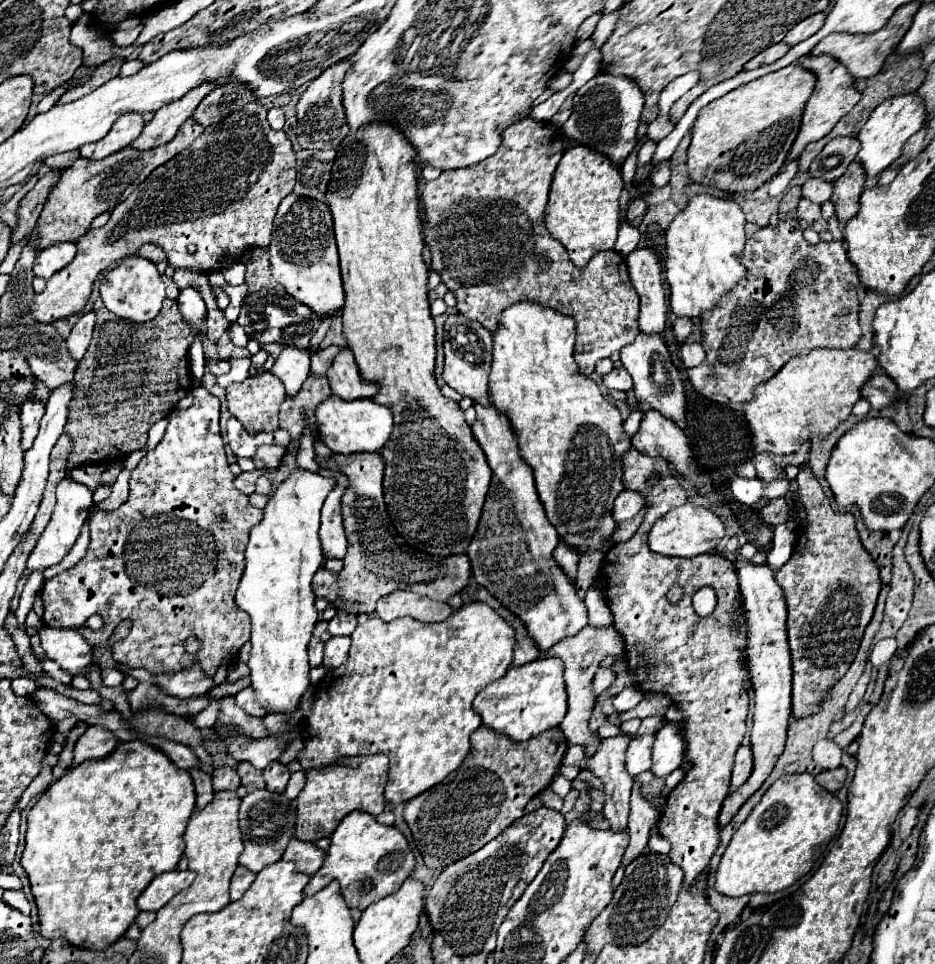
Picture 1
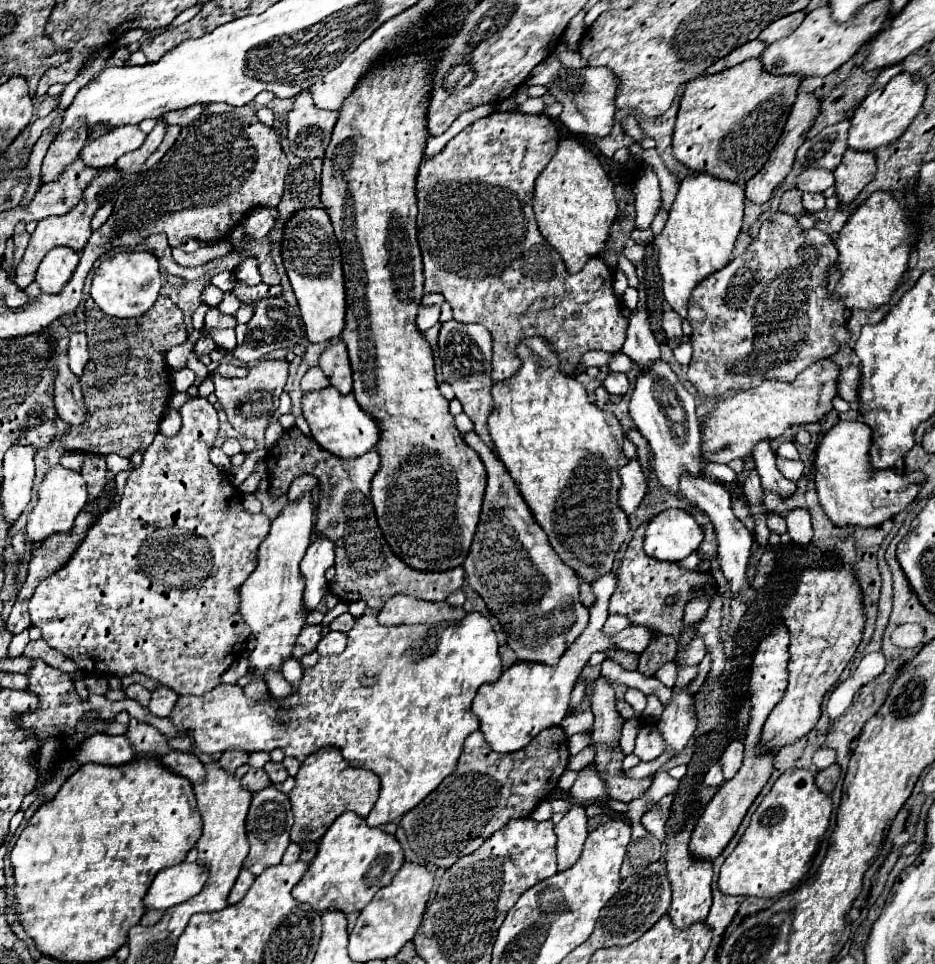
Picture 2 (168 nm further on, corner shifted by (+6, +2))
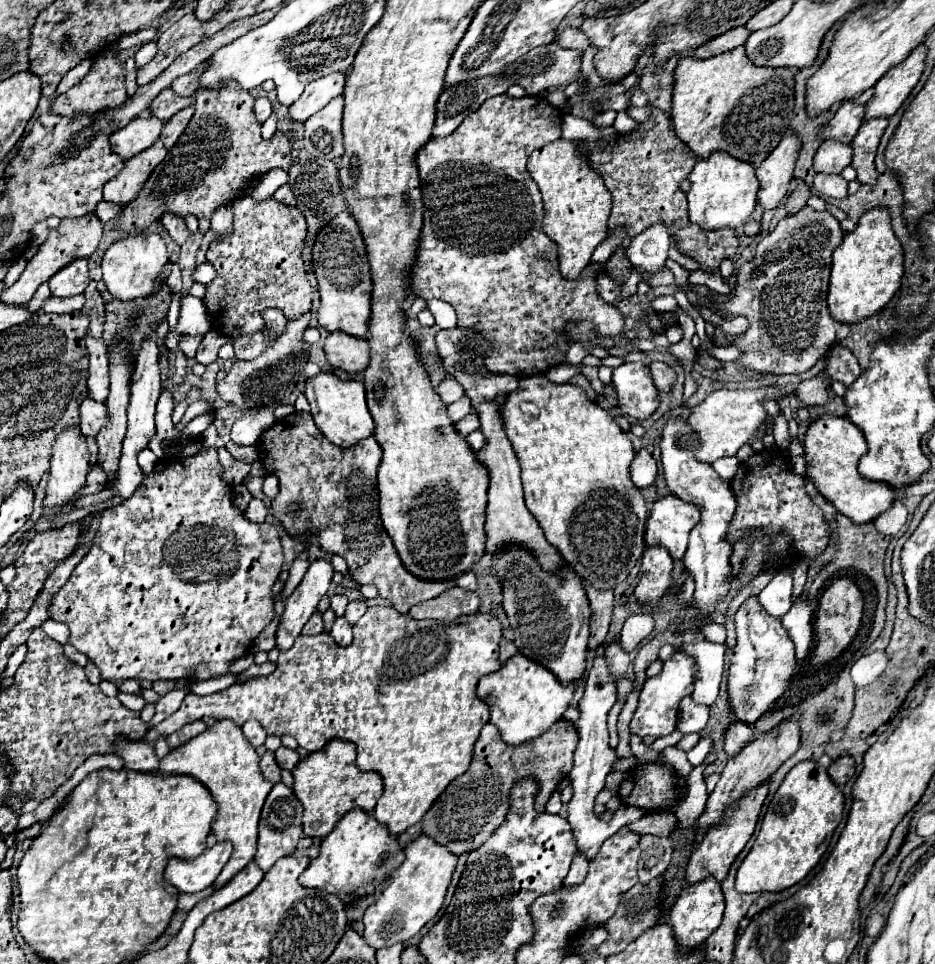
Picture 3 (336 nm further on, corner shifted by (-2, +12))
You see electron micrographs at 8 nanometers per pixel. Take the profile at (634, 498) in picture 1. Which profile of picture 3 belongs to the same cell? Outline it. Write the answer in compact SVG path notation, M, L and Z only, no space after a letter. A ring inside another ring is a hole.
M640 450L636 452L632 464L630 464L630 476L632 482L636 484L636 488L646 488L652 486L656 480L656 460L652 458L652 454L648 450Z

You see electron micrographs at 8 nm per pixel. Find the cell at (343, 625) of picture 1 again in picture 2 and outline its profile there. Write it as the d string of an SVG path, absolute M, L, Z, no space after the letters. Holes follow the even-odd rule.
M346 612L346 614L340 614L338 618L334 618L334 620L330 622L330 630L348 632L348 630L352 628L352 624L354 624L354 616L352 616L350 612Z

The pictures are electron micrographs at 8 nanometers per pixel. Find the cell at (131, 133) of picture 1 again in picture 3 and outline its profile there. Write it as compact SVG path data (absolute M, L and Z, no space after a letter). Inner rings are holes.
M154 116L148 120L134 118L128 126L124 126L122 130L118 130L110 136L112 152L118 154L122 160L134 158L136 154L144 152L160 138L162 126L164 126L164 122Z

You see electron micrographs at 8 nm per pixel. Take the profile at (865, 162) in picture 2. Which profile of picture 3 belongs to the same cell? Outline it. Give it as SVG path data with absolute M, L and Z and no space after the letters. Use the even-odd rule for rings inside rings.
M876 118L876 120L866 120L852 140L852 166L858 172L858 182L862 184L874 184L876 182L876 168L874 168L874 156L876 148L880 142L880 136L884 134L888 120L886 118Z

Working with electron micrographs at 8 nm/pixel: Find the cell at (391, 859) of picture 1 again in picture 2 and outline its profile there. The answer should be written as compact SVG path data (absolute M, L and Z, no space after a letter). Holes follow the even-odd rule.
M346 812L322 836L318 854L292 890L292 896L300 902L308 902L314 910L338 908L344 914L360 912L382 886L392 882L402 864L404 850L392 834L368 826L366 820L354 812Z

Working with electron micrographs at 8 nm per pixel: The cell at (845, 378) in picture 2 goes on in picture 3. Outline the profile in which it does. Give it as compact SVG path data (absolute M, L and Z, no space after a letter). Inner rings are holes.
M832 344L828 350L828 364L826 364L826 374L832 380L840 380L844 386L850 386L858 376L860 376L860 364L856 356L842 344Z

